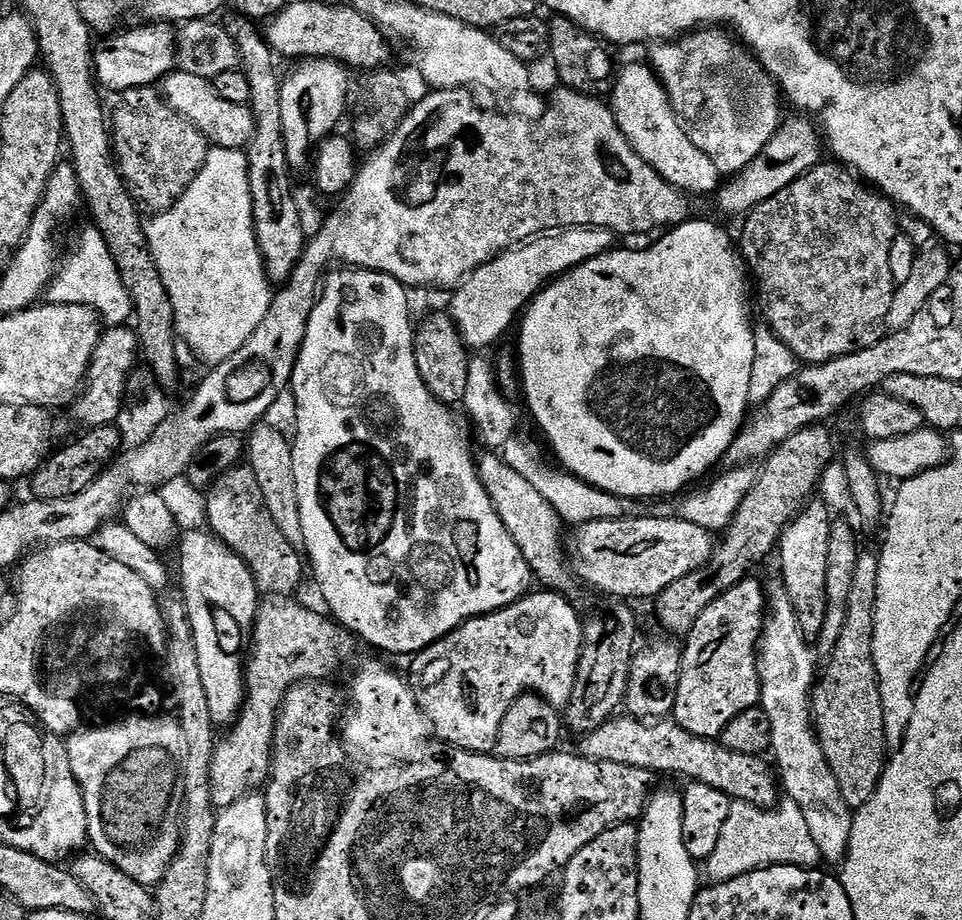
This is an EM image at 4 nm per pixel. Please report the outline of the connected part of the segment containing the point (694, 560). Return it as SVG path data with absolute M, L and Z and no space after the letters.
M625 514L618 520L595 520L589 524L581 524L575 529L576 541L570 550L570 568L584 584L605 592L608 596L659 596L662 589L670 586L670 582L678 582L678 578L686 578L694 570L698 570L712 557L714 547L713 533L698 526L694 522L686 522L679 518L671 520L668 516L632 516Z

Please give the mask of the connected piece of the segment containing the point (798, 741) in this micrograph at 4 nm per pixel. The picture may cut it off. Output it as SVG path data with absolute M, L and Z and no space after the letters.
M776 582L773 588L767 589L766 612L756 665L760 671L759 707L770 720L770 752L776 755L774 764L778 769L778 780L787 799L793 800L802 810L802 818L806 818L806 826L810 826L814 846L818 846L821 857L839 865L848 853L854 812L848 807L846 798L842 798L838 778L834 778L814 731L812 686L818 674L818 664L816 668L816 660L808 649L809 641L798 626L794 606L783 583Z

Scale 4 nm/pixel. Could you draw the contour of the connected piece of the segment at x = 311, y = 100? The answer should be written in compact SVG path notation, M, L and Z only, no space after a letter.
M305 59L280 85L282 134L289 169L309 167L314 149L337 131L336 123L344 116L348 100L349 69L338 60Z

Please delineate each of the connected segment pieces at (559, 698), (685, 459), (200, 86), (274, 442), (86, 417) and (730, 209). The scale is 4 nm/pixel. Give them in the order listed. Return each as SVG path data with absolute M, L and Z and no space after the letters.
M539 590L526 594L506 608L500 608L496 612L490 612L485 616L478 616L466 623L461 624L448 636L436 641L431 646L426 647L411 659L410 674L408 673L409 687L412 688L416 701L419 704L420 712L425 716L425 720L431 726L433 733L446 741L447 745L455 748L466 749L468 752L478 752L481 754L491 753L496 746L498 730L501 729L502 719L506 716L506 711L520 695L527 691L534 691L541 695L548 704L555 708L563 708L572 694L575 676L577 674L577 664L581 642L583 638L583 621L577 616L577 612L570 606L564 598L565 595L551 590Z
M690 218L685 224L677 224L675 228L665 231L664 236L657 242L653 248L648 248L645 252L618 252L612 250L607 255L593 258L585 264L580 264L569 272L565 272L559 278L553 279L543 290L532 297L531 303L524 308L522 319L519 321L520 326L520 360L518 356L518 376L522 381L522 392L528 399L528 408L532 411L532 416L536 419L536 424L540 427L542 435L548 439L550 447L556 451L556 456L561 460L563 467L577 480L582 480L586 484L592 485L593 488L600 489L601 492L611 492L614 496L633 498L632 496L672 496L675 492L683 493L691 480L696 480L699 476L704 476L719 460L723 461L728 455L728 447L736 441L736 435L746 423L746 417L750 412L750 370L754 370L754 323L752 316L748 313L748 288L750 292L750 273L738 251L737 245L719 228L716 224L711 224L708 220L696 220Z
M173 70L162 81L162 95L179 116L185 116L187 120L195 124L199 132L206 137L209 145L244 150L254 138L256 119L251 107L248 104L230 102L220 97L209 81L189 72Z
M267 422L257 424L246 440L246 460L254 478L258 478L258 490L262 490L264 505L272 521L295 548L303 549L302 514L298 506L298 486L294 482L294 458L289 437L271 428Z
M112 326L103 331L99 346L94 352L84 391L73 403L72 410L78 421L87 429L113 425L124 411L122 398L126 392L128 376L140 352L139 336L130 326Z
M796 114L793 120L785 119L774 134L774 138L770 138L770 142L764 148L764 154L756 158L754 162L750 162L750 166L746 166L735 176L721 183L714 199L726 215L743 217L762 202L774 198L774 194L786 190L790 182L794 182L799 176L806 174L810 168L815 168L821 163L822 136L821 133L820 136L816 133L815 126L808 120L811 119L800 114Z

